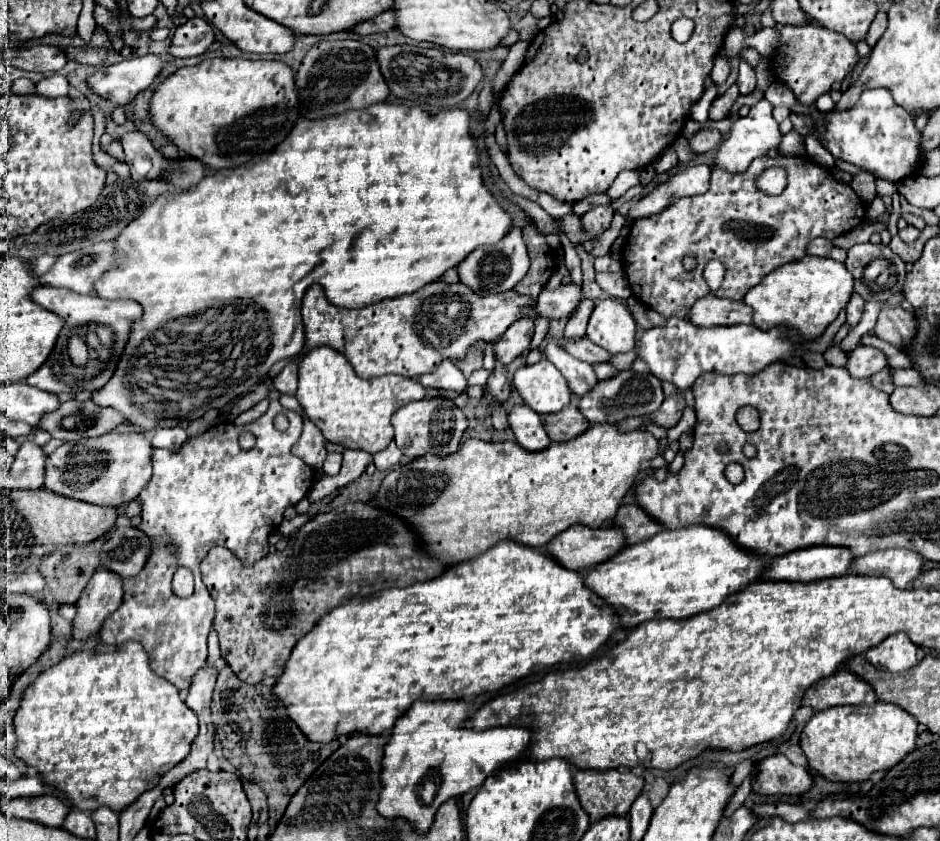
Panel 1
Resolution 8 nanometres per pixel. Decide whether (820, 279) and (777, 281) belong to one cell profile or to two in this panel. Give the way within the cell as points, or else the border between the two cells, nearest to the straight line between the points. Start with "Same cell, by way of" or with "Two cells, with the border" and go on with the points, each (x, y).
Same cell, by way of (798, 278)

